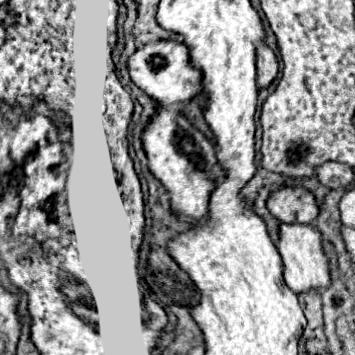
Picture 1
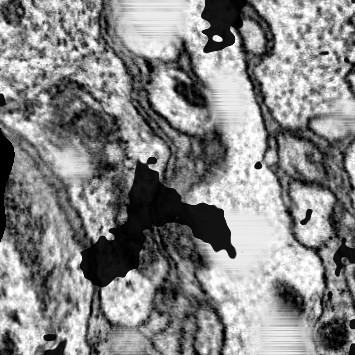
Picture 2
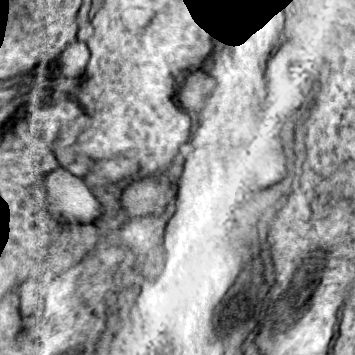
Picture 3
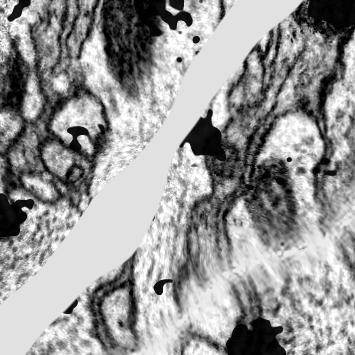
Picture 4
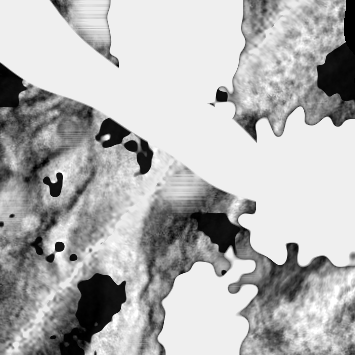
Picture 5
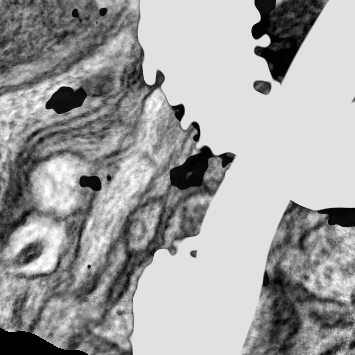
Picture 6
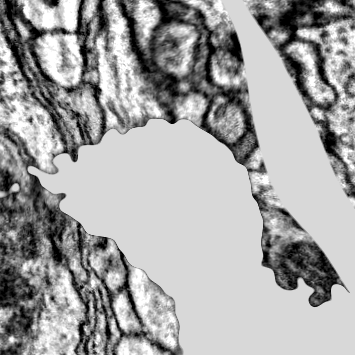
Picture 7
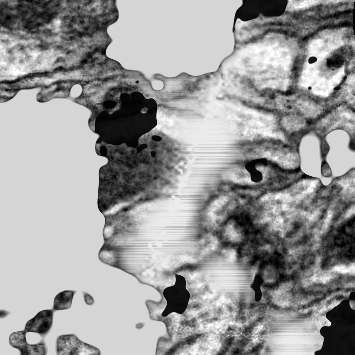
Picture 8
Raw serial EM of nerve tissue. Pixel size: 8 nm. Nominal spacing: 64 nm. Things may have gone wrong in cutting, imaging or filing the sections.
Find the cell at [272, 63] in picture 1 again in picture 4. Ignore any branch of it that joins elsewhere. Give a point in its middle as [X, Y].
[117, 312]

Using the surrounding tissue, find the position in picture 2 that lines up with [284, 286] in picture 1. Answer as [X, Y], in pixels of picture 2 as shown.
[305, 249]

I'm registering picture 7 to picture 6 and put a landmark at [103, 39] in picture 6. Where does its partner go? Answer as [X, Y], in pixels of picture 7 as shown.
[44, 232]

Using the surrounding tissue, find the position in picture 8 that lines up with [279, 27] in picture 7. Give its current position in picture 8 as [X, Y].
[243, 239]

